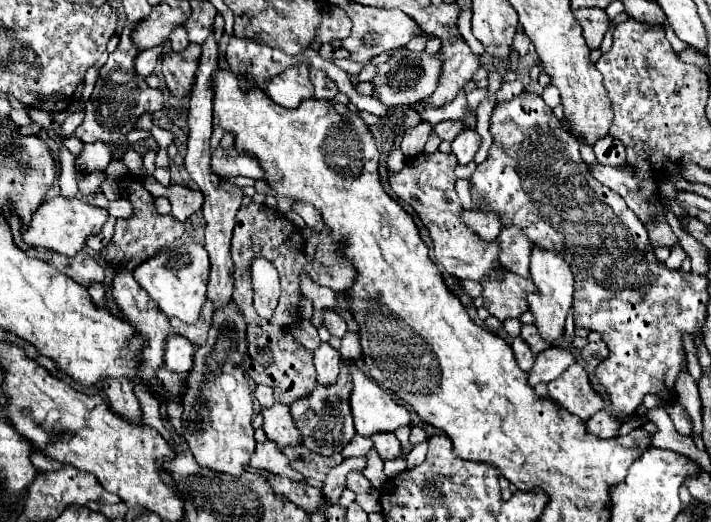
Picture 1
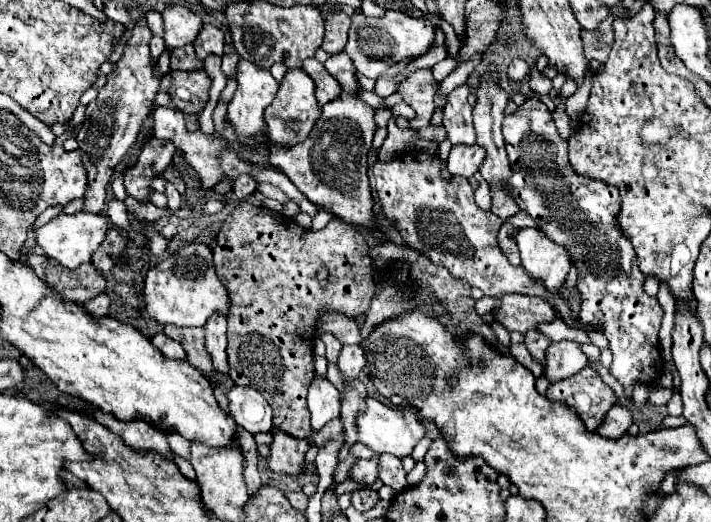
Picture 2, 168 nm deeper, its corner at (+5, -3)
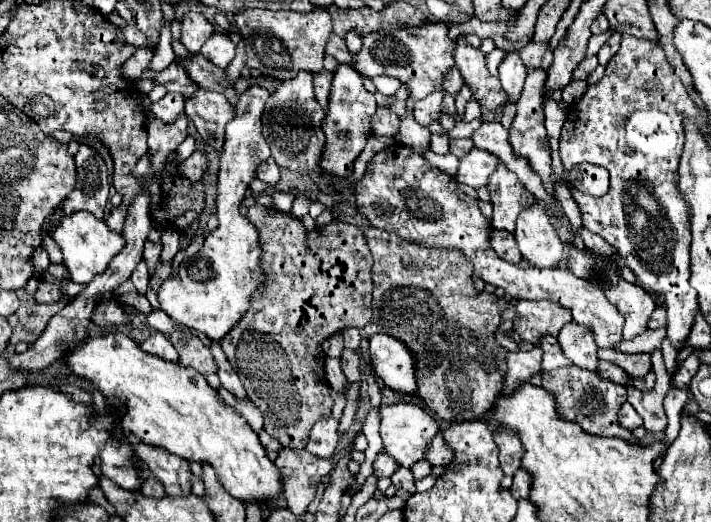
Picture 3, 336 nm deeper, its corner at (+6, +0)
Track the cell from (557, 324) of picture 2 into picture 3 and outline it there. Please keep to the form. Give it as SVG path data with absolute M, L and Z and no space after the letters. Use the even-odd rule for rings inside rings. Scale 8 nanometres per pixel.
M600 350L600 356L604 360L610 360L614 364L618 364L620 368L624 368L632 378L644 376L648 370L652 370L652 362L650 362L650 354L622 354L622 352L614 352L614 350Z

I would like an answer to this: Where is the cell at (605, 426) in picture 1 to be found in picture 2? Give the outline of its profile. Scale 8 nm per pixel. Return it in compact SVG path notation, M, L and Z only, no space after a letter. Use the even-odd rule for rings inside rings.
M615 405L607 413L607 417L605 417L605 421L603 421L603 425L601 425L601 429L597 433L603 435L603 437L609 437L609 439L617 439L623 433L627 433L631 423L633 423L631 409L625 407L625 405Z

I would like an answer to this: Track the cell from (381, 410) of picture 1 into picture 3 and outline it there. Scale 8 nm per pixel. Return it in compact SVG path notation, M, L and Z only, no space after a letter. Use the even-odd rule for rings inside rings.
M398 402L398 404L388 404L388 406L380 406L380 436L382 436L382 444L384 444L384 452L388 456L392 456L396 462L400 462L400 466L410 468L414 462L424 458L426 446L428 442L438 434L438 422L424 412L418 404L412 402Z

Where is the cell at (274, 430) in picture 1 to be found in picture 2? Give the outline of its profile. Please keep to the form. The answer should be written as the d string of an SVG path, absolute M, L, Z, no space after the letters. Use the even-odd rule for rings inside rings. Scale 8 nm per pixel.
M273 433L273 443L269 445L271 457L267 459L269 469L281 475L299 475L305 471L305 453L309 447L309 441L293 441L285 433Z

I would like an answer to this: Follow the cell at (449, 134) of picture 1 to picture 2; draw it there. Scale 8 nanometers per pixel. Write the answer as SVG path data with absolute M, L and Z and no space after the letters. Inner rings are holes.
M465 83L449 93L443 125L445 125L445 129L449 133L449 141L453 145L457 145L457 143L473 145L475 143L473 115L471 115L471 105L467 101L467 93L465 93Z

